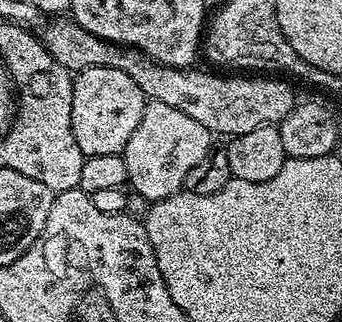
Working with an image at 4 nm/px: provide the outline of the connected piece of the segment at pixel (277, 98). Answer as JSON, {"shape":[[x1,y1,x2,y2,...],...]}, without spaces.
{"shape":[[69,16,48,22,41,27,40,37,56,64,71,72,101,66,120,68,120,72,128,72,128,76,136,80,149,101,168,104,168,108,180,108,184,116,192,116,192,120,204,124,204,128,208,128,214,136,233,136,252,132,252,128,277,126,296,104,294,90,282,76,243,76,238,72,230,72,225,78,222,72,209,74,199,68,181,70,154,62,141,50,123,48,114,42,100,40,100,36,92,36,88,28,80,28,80,24,76,24]]}

